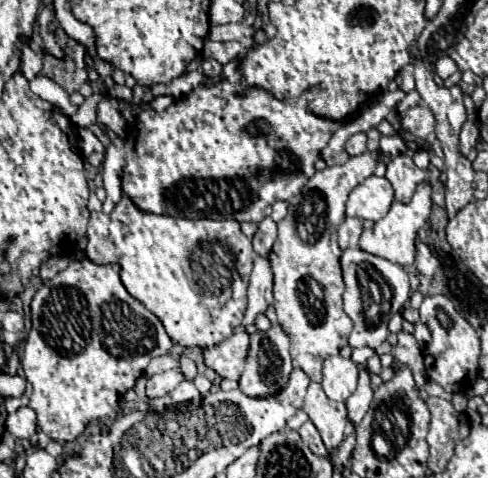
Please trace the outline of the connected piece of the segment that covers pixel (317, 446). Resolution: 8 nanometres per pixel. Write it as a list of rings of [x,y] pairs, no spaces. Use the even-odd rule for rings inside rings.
[[[305,422],[305,424],[299,428],[299,434],[301,434],[303,442],[311,448],[313,454],[317,454],[317,456],[321,456],[321,458],[327,458],[327,456],[329,456],[329,450],[325,448],[325,444],[323,444],[323,440],[321,440],[321,436],[319,436],[319,432],[317,432],[317,428],[315,428],[313,422]]]

